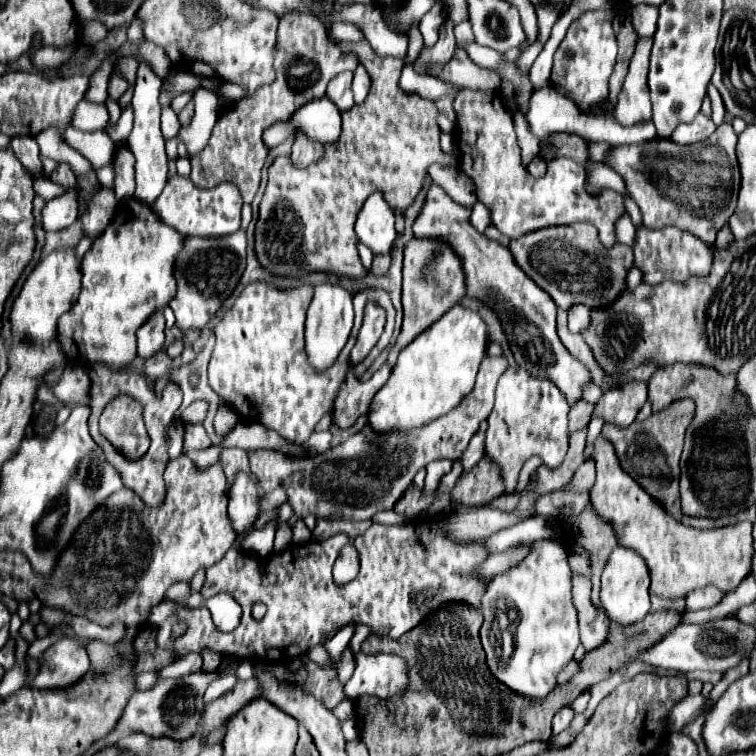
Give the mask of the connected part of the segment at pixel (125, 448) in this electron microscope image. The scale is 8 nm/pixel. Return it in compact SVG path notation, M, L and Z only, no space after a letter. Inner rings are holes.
M115 396L99 416L99 430L127 460L137 460L149 450L151 440L143 424L141 404L133 396Z

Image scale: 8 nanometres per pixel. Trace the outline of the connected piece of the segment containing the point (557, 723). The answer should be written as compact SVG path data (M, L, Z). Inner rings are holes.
M565 706L565 708L561 708L557 714L555 714L555 718L553 718L553 736L557 736L559 732L563 732L567 726L569 726L569 722L573 720L573 710L569 708L569 706Z

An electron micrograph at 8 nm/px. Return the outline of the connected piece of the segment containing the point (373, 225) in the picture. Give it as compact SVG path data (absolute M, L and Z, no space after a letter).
M373 192L355 222L357 238L373 252L373 254L389 254L397 232L395 232L395 216L385 202L381 192Z

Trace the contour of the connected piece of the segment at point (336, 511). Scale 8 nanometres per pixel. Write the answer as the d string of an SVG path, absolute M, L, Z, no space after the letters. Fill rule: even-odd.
M485 356L471 394L449 414L427 424L427 428L375 432L365 426L365 440L361 444L343 444L301 460L287 458L281 452L253 450L249 452L251 470L265 492L283 488L299 518L317 512L317 518L329 520L369 520L381 510L391 510L413 484L415 474L429 462L441 458L457 460L463 456L469 440L479 430L479 424L491 414L495 386L507 366L505 356Z

